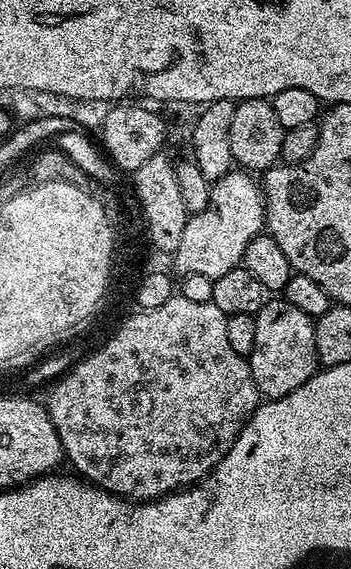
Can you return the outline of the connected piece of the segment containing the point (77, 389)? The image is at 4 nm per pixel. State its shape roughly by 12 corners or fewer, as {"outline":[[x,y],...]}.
{"outline":[[180,294],[48,399],[113,496],[197,484],[259,406],[226,313]]}

